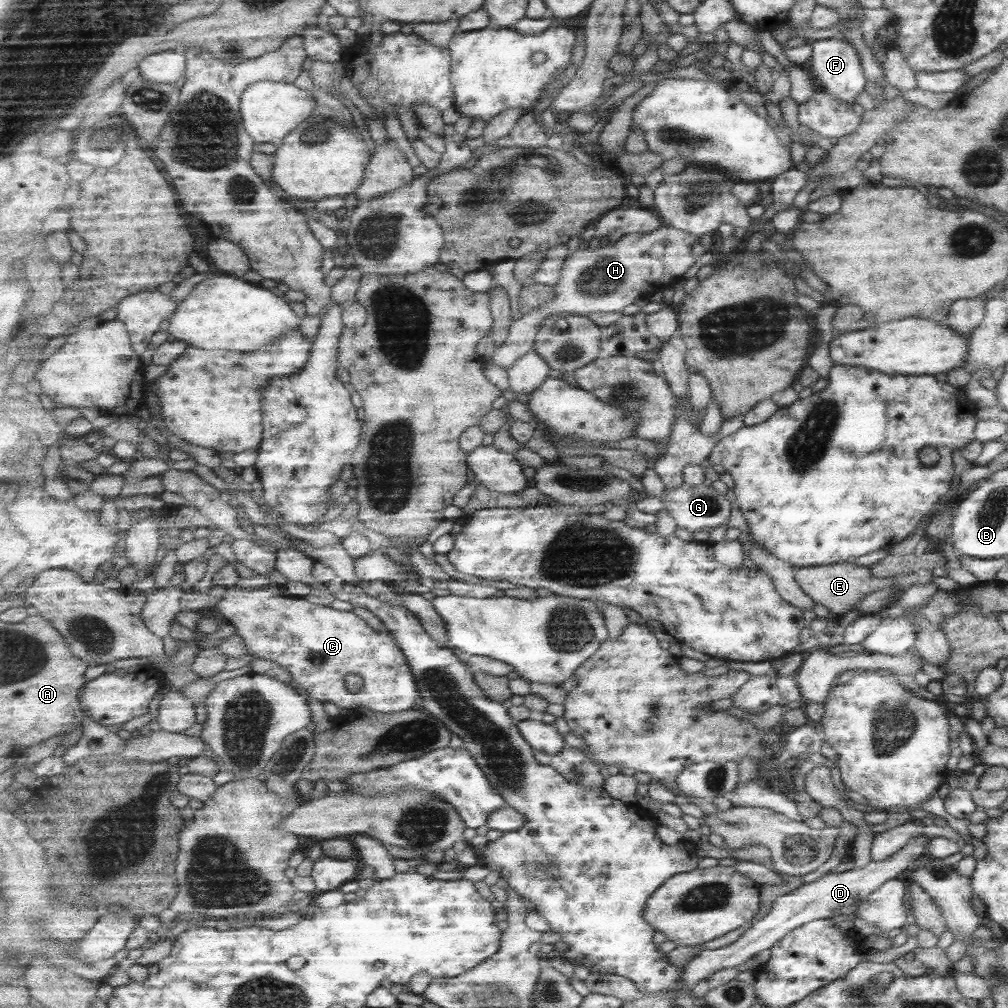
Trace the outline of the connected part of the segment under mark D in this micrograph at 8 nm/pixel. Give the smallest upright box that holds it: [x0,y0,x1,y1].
[678,835,930,990]

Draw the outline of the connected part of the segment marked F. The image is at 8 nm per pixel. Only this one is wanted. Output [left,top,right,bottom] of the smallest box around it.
[806,37,869,106]

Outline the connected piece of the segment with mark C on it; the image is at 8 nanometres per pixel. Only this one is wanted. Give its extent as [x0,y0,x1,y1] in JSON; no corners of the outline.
[216,586,421,714]

